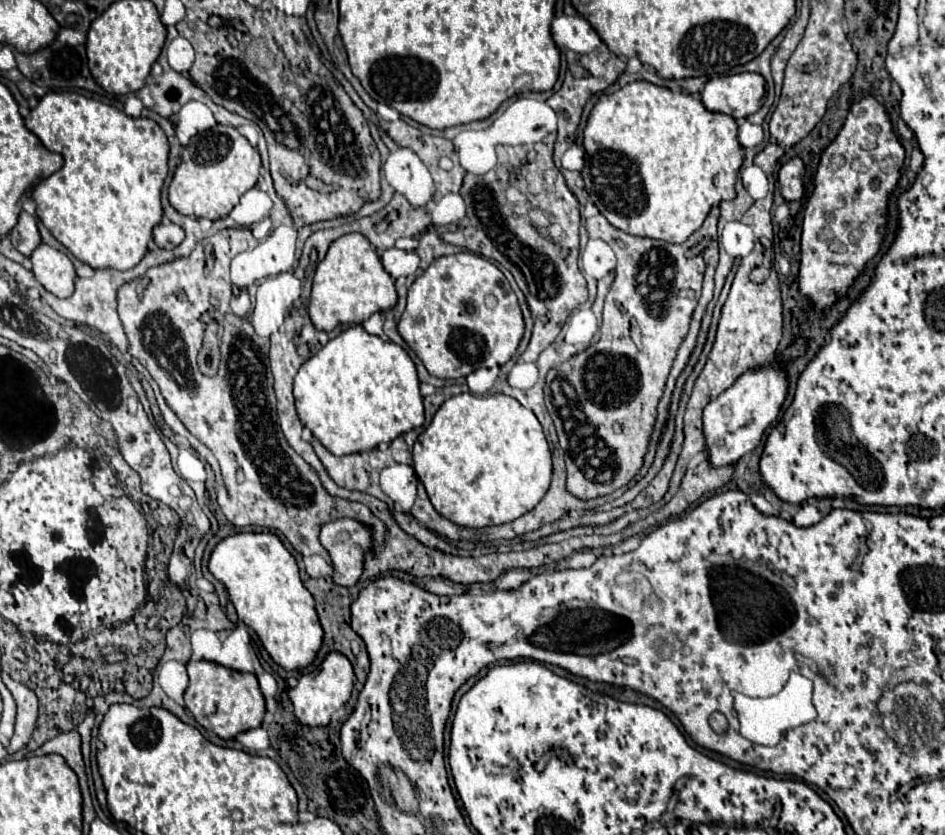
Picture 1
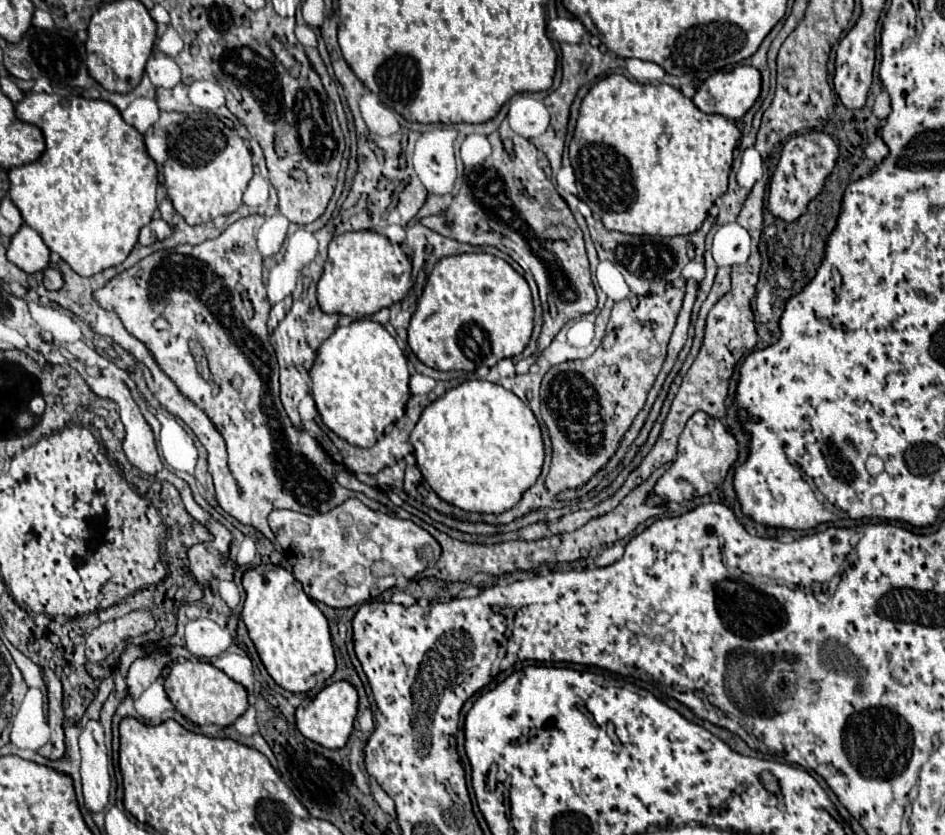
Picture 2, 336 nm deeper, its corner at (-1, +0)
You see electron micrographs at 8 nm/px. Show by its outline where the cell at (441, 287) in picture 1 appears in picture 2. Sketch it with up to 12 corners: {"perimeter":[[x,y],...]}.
{"perimeter":[[489,253],[441,259],[409,325],[427,367],[521,355],[531,289]]}

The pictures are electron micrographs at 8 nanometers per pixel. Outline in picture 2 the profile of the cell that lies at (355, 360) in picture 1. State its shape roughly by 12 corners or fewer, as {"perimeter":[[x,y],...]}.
{"perimeter":[[357,319],[321,345],[323,423],[373,447],[409,399],[395,337]]}

